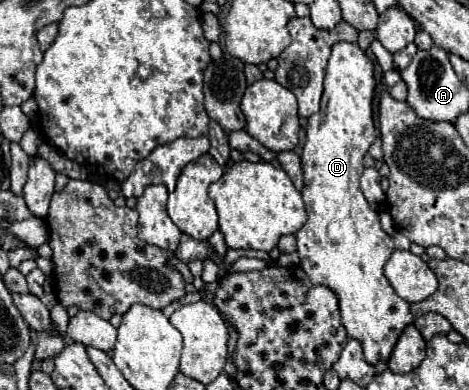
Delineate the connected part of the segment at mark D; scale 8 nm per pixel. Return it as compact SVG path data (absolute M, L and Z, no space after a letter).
M347 41L335 43L325 73L321 111L309 117L307 141L301 153L301 165L305 171L305 187L301 195L309 219L295 233L297 253L303 271L307 273L313 285L325 285L337 295L341 309L341 323L347 329L347 335L363 345L363 355L369 365L375 365L379 361L387 363L403 329L411 325L415 319L409 311L409 303L393 291L393 287L383 275L383 265L395 251L395 245L393 239L381 229L379 213L369 207L367 199L359 189L359 177L365 169L363 155L369 151L371 143L377 137L373 123L373 95L375 95L373 61L357 43L347 43Z

